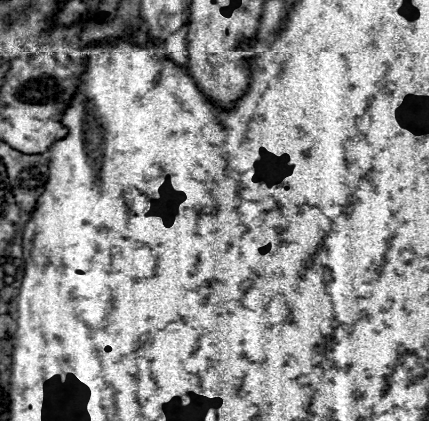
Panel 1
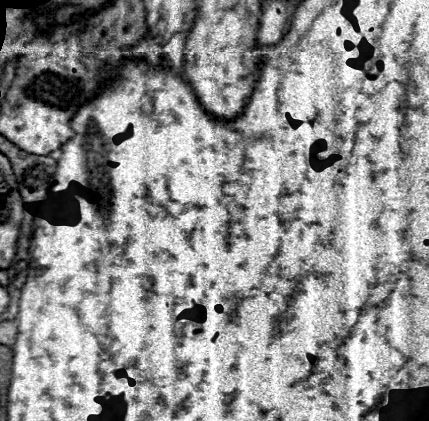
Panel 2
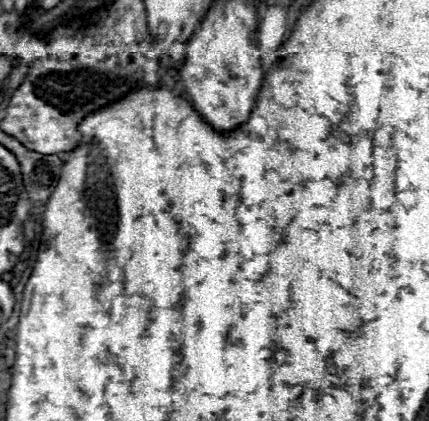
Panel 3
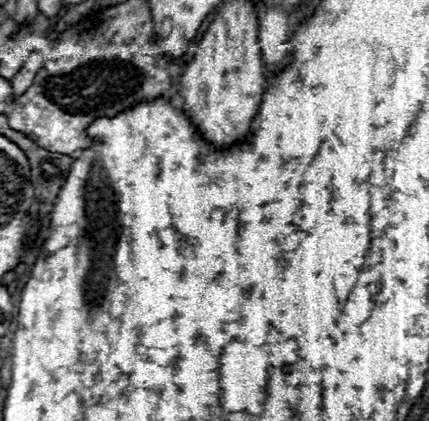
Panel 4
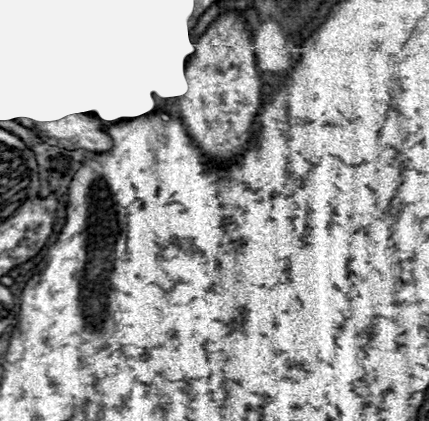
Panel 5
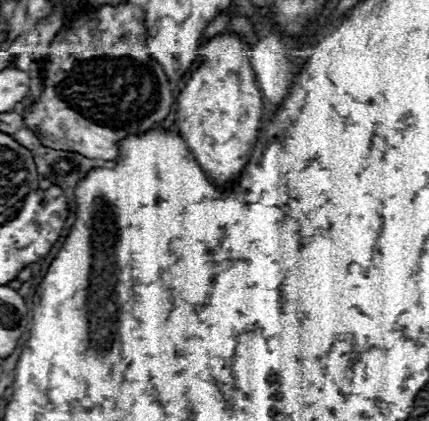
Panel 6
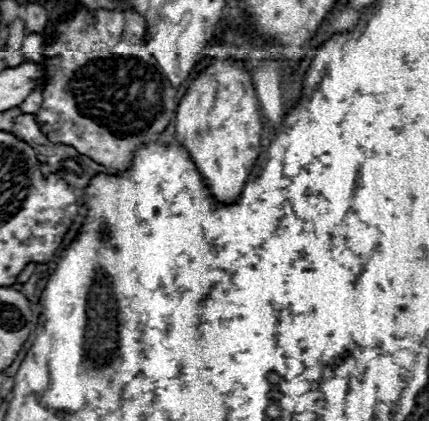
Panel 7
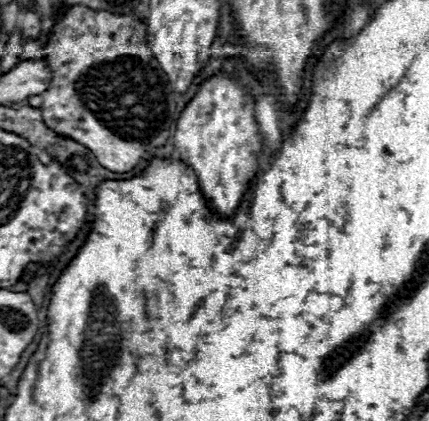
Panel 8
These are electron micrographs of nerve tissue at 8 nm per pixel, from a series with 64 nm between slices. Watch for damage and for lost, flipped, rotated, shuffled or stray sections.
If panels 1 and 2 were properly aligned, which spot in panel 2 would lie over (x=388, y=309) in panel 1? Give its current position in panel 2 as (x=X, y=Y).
(x=388, y=309)

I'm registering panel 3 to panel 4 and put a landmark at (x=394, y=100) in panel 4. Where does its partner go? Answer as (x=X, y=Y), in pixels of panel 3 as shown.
(x=395, y=105)

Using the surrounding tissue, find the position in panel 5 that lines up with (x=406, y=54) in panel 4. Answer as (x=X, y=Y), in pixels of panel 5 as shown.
(x=407, y=59)

